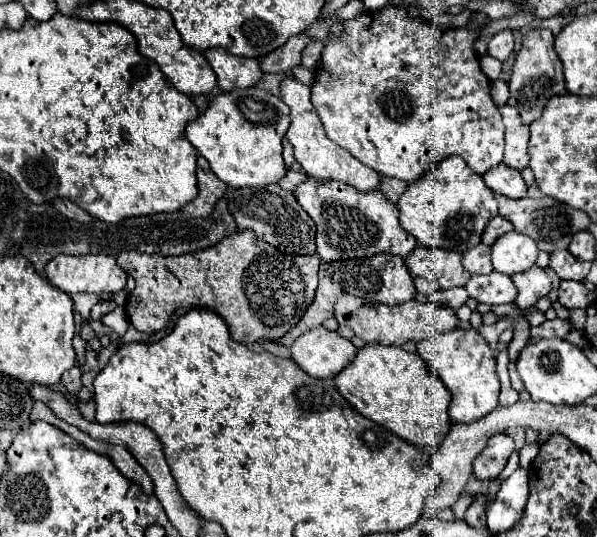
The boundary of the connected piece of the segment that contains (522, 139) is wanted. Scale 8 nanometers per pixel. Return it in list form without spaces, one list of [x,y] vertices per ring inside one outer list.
[[[511,105],[499,107],[499,113],[505,123],[505,157],[503,163],[511,169],[525,169],[529,165],[529,153],[527,153],[527,141],[529,141],[529,127],[525,127],[519,119],[517,109]]]

